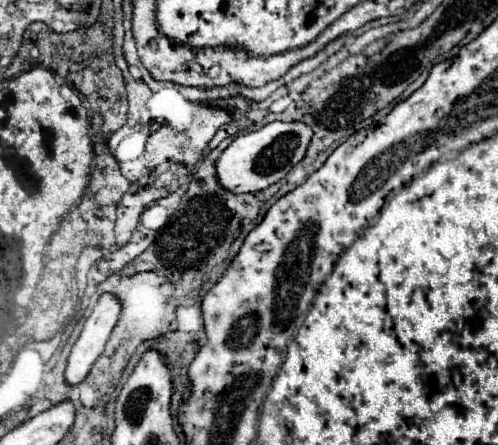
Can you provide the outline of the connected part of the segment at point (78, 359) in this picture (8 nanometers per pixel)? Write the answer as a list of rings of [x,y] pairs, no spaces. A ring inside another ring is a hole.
[[[112,293],[100,295],[92,315],[88,317],[78,341],[74,343],[68,365],[64,371],[68,385],[78,385],[86,379],[96,359],[102,355],[104,345],[118,321],[120,301]]]

